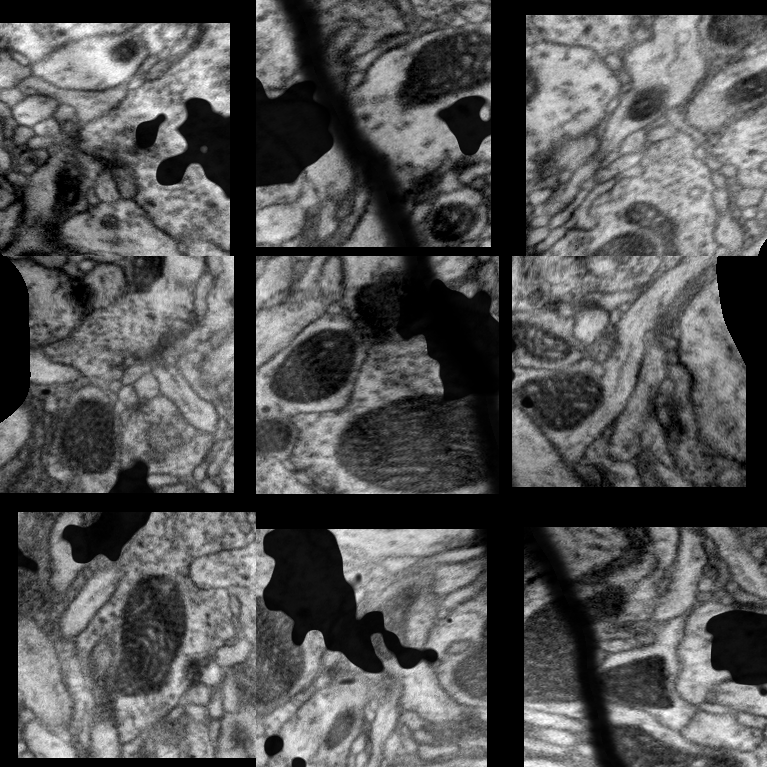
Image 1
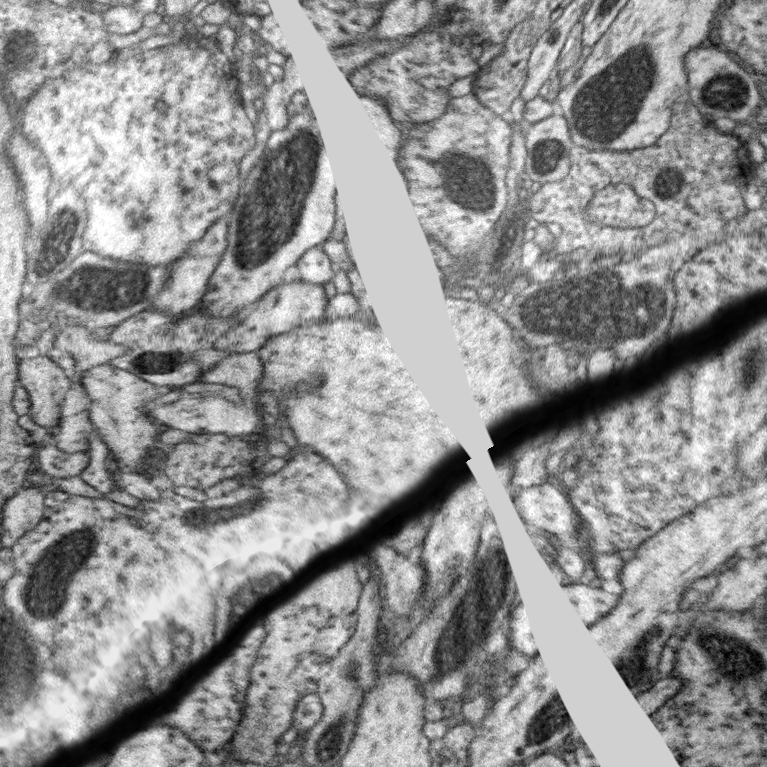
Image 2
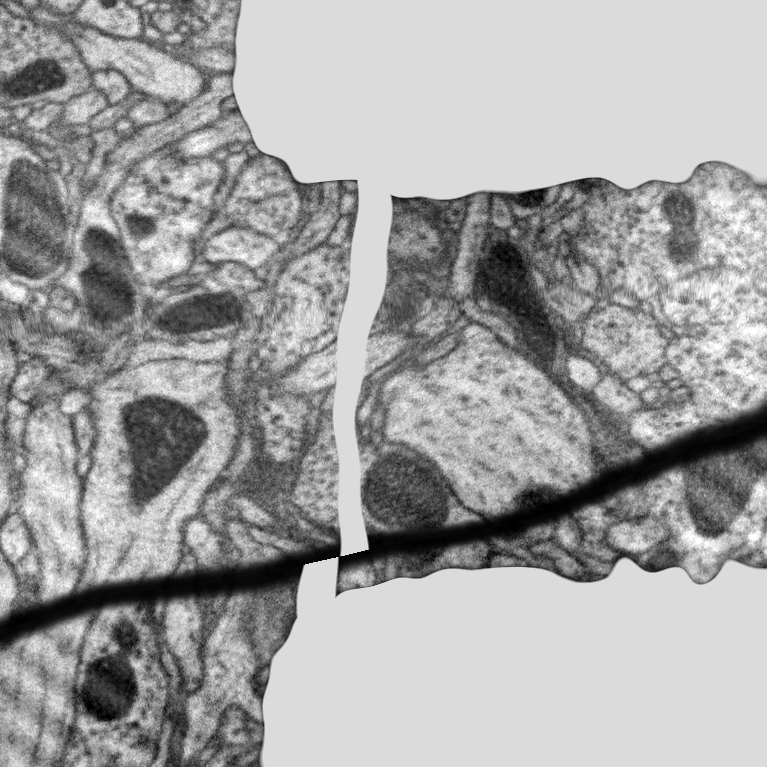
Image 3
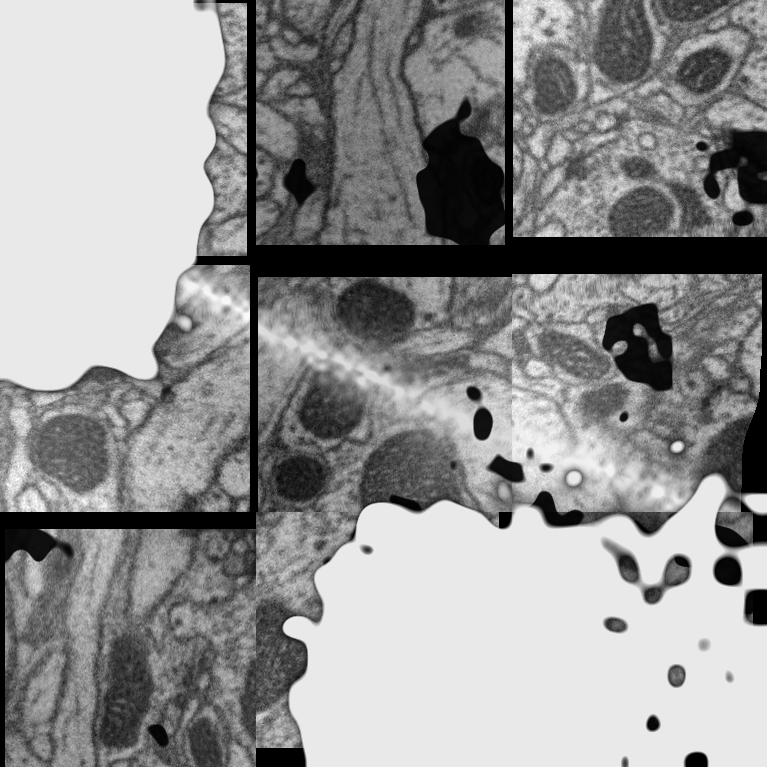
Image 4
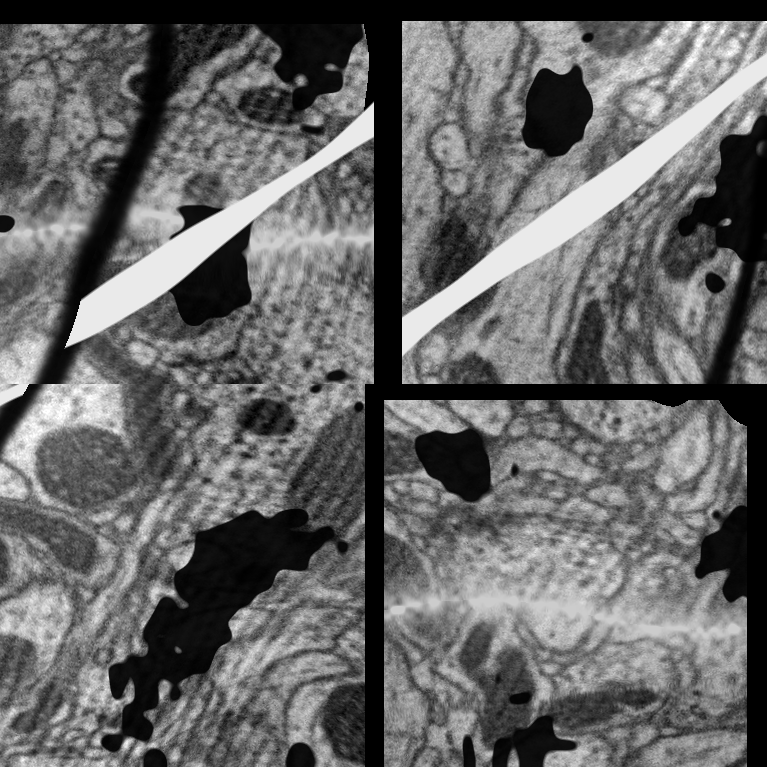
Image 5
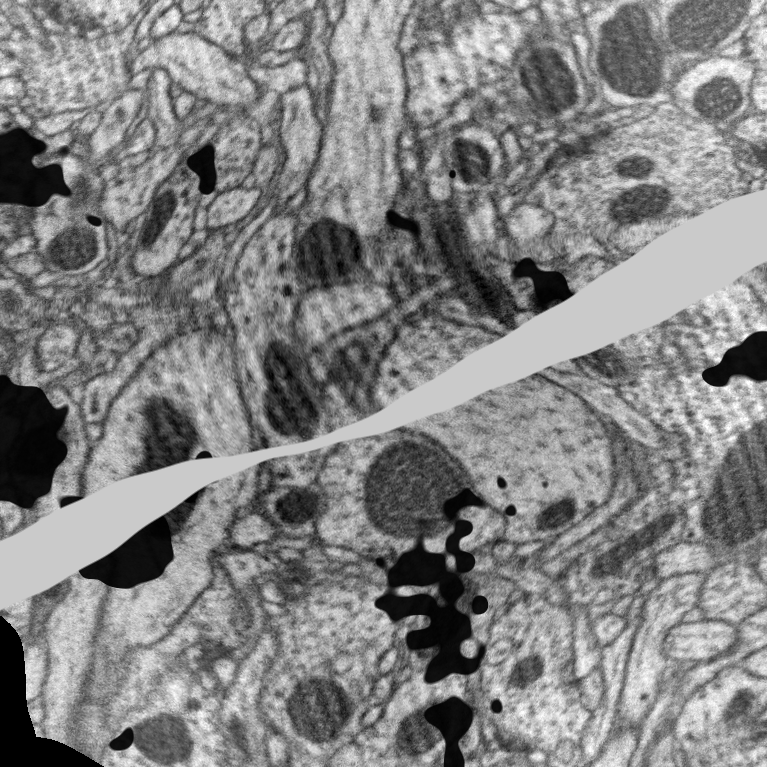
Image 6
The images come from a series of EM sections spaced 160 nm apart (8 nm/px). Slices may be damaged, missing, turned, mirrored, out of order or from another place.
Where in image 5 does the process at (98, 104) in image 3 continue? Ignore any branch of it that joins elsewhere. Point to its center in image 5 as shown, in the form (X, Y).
(522, 456)

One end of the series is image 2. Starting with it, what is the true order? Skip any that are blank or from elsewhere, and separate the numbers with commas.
2, 5, 3, 6, 4, 1

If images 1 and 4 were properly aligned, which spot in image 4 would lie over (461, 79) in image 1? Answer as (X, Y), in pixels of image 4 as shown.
(485, 38)

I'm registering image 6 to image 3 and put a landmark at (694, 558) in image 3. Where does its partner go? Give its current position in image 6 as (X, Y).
(692, 581)

